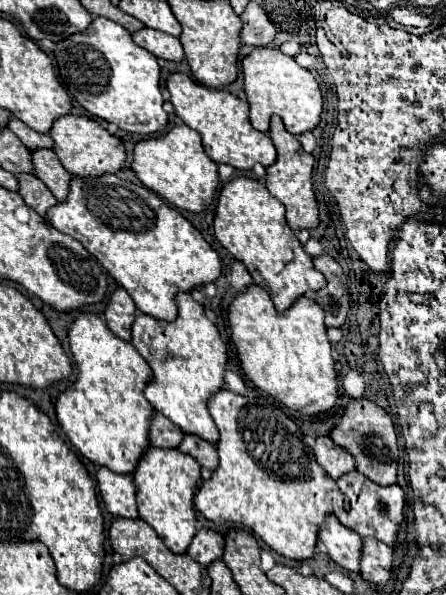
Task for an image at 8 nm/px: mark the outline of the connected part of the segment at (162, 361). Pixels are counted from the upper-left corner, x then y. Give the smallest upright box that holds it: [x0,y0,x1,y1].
[132,292,228,444]

